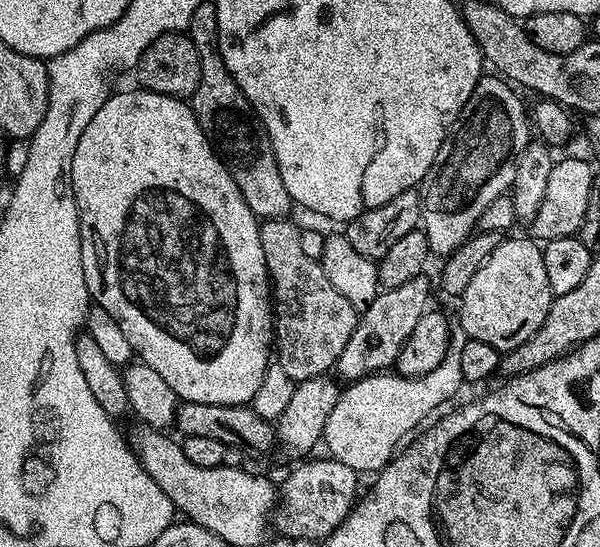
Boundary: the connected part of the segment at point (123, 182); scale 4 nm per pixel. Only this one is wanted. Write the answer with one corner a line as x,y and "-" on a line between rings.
143,89
135,90
120,91
117,95
116,92
109,94
108,100
102,105
102,109
98,109
98,113
94,113
94,117
90,117
90,125
86,125
86,129
82,129
82,137
78,137
78,149
74,149
74,157
72,158
72,188
76,198
78,221
80,222
82,269
86,277
86,285
94,292
95,302
118,323
119,328
122,329
132,346
135,358
141,363
150,365
150,369
156,370
161,375
162,381
166,381
166,385
170,385
170,389
174,389
177,400
186,403
201,403
202,405
251,404
254,393
258,393
258,385
262,385
262,377
266,373
270,362
270,352
274,347
274,300
270,294
270,280
268,278
268,270
266,269
266,257
262,257
260,223
255,213
250,209
250,205
246,205
246,201
242,201
242,193
238,193
238,185
234,185
234,177
230,177
227,165
216,154
216,150
212,148
212,142
208,140
206,133
198,125
191,106
183,99
166,97
162,93
154,93
153,91
145,91

